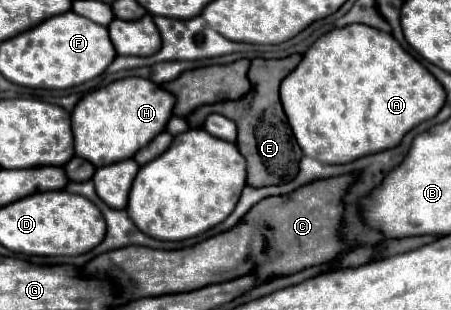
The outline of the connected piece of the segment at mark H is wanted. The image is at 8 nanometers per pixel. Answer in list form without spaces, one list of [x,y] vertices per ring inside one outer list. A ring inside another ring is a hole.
[[[123,78],[117,80],[105,88],[99,88],[85,98],[81,98],[71,114],[71,126],[73,126],[73,138],[75,138],[75,154],[83,160],[89,160],[95,168],[101,168],[105,164],[115,164],[121,160],[129,160],[139,152],[149,140],[153,140],[157,134],[161,134],[171,118],[175,98],[167,90],[155,86],[147,78]]]

